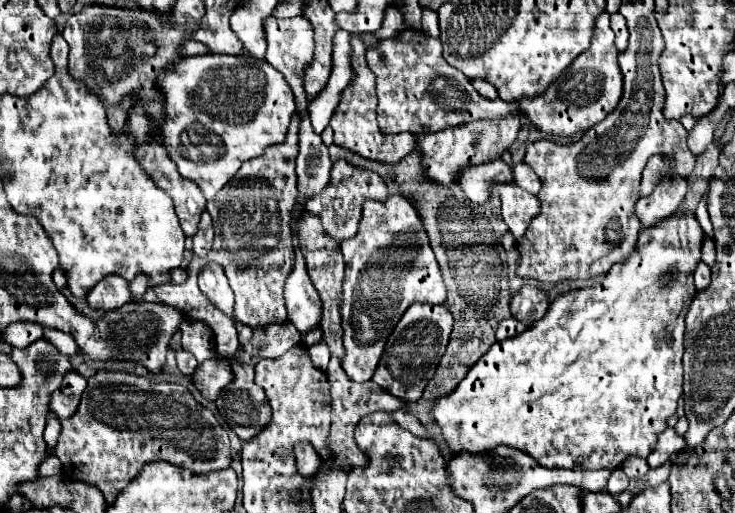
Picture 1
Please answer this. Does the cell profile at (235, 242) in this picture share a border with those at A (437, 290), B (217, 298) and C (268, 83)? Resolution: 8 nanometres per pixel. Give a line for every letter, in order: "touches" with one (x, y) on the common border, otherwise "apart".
A: apart
B: touches (228, 282)
C: touches (287, 129)

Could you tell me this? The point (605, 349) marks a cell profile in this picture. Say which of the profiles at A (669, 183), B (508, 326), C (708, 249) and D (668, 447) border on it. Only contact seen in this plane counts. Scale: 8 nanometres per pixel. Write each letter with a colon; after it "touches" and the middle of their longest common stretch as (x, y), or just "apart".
A: touches (662, 220)
B: touches (512, 336)
C: touches (700, 247)
D: touches (656, 442)

